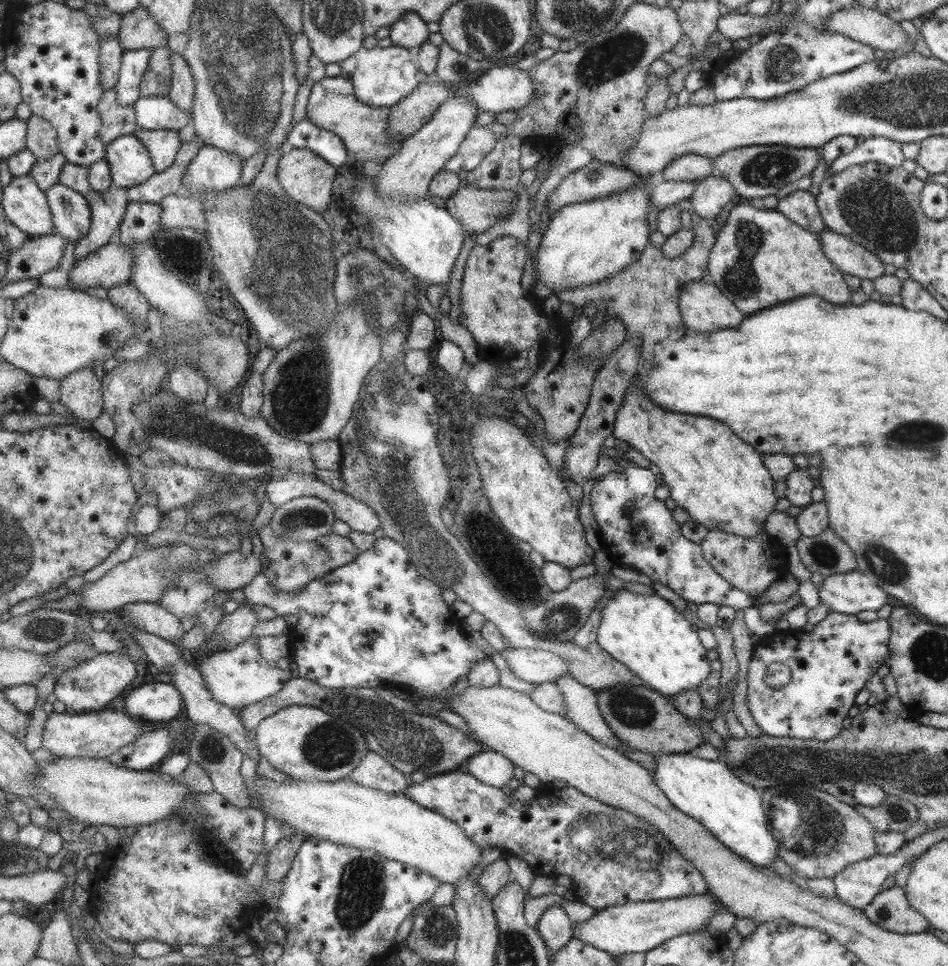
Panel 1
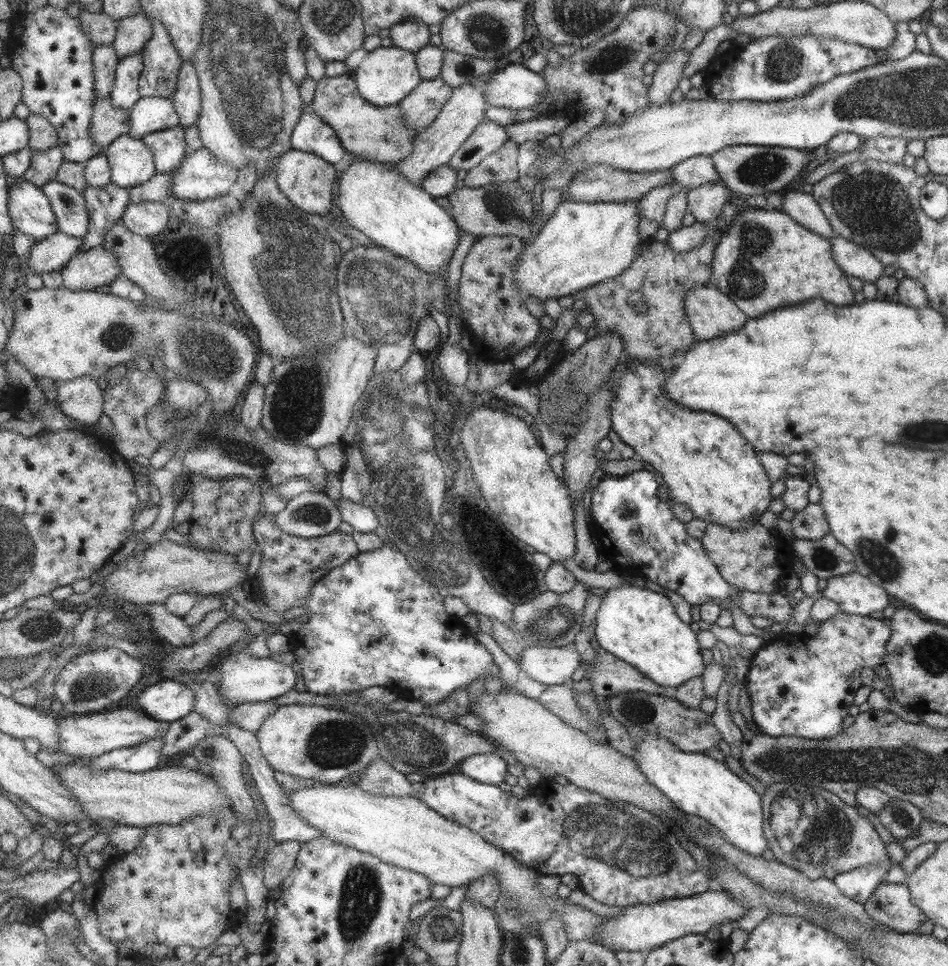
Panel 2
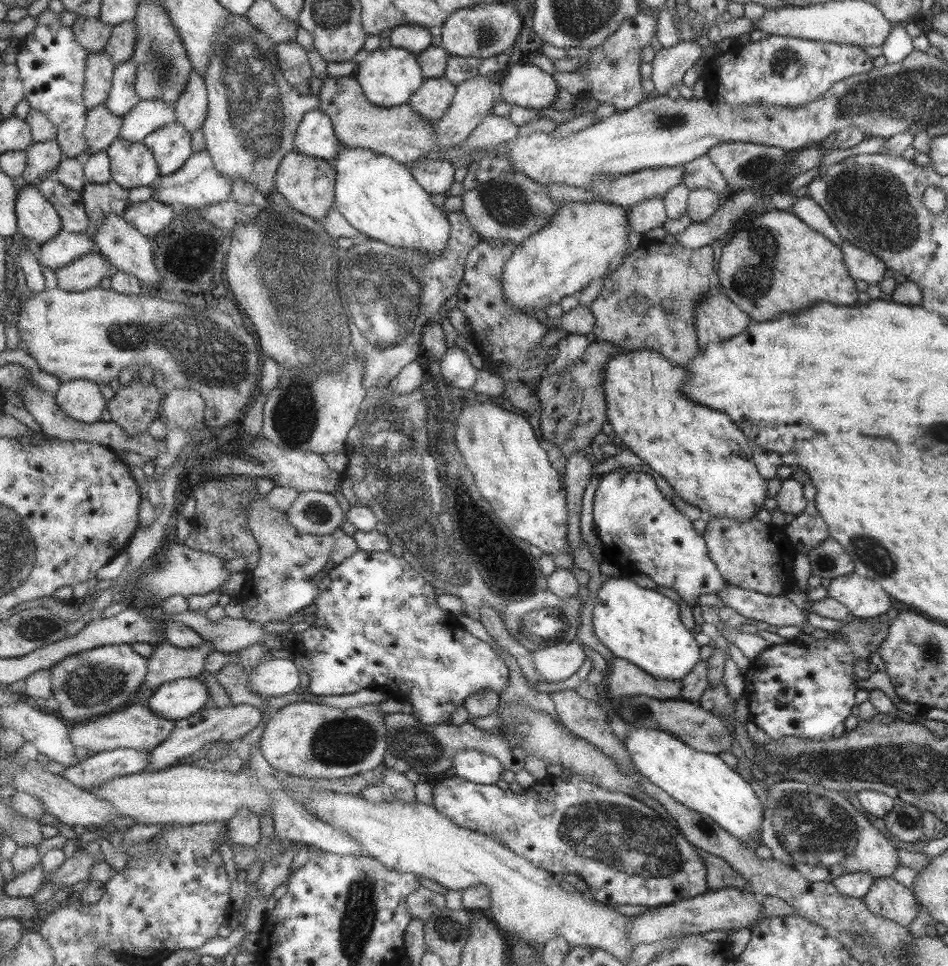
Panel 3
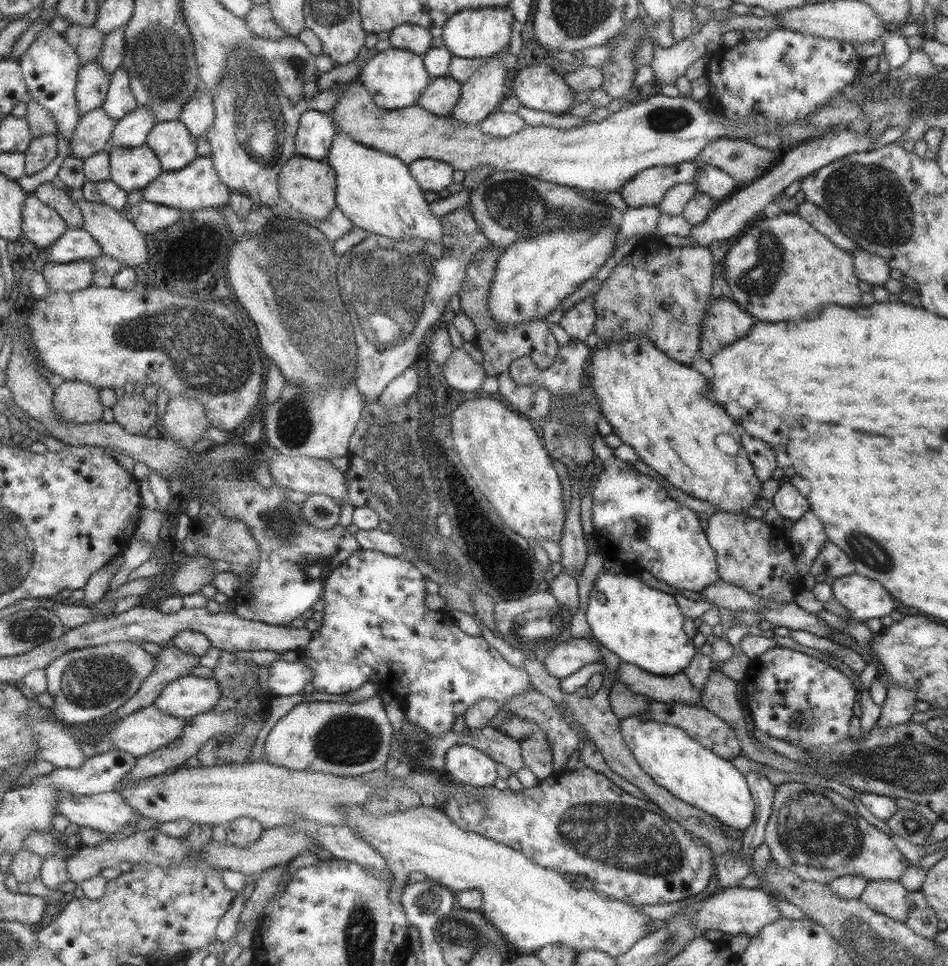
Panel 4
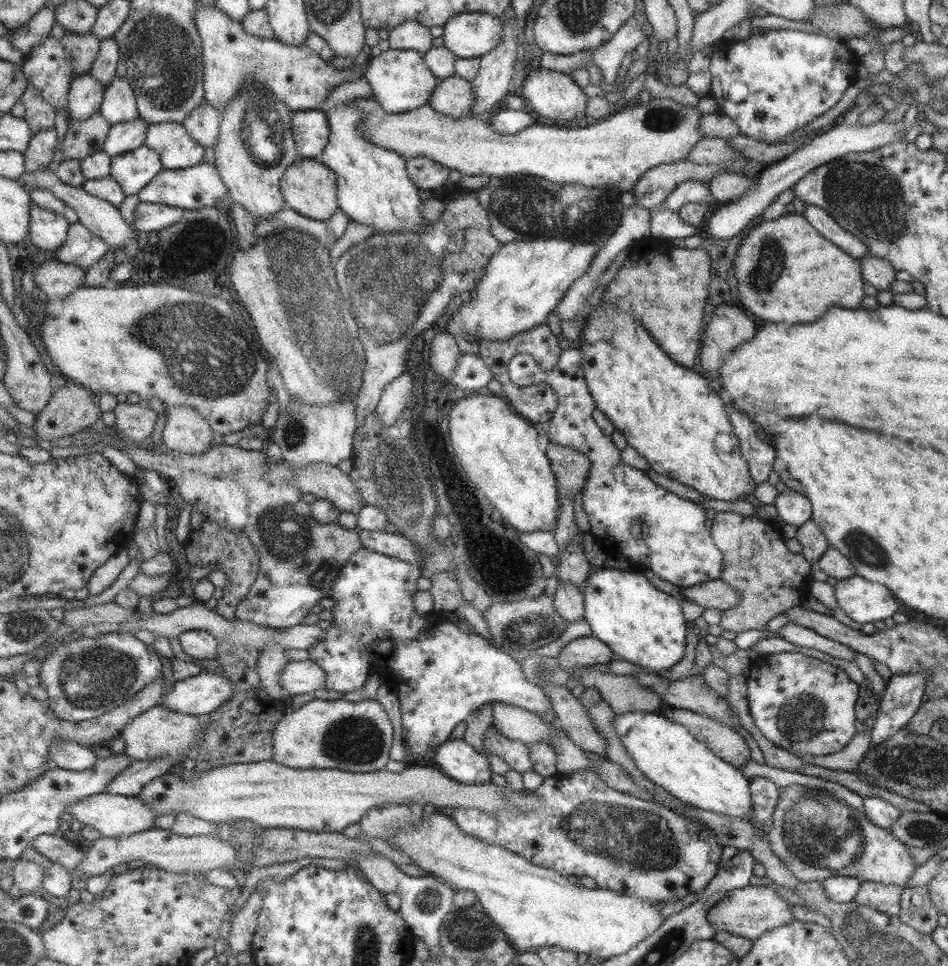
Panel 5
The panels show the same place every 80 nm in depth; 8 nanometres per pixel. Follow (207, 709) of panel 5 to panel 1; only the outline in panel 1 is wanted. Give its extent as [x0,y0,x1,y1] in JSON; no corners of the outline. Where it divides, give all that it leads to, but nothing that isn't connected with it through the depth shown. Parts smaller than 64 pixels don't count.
[123,682,186,723]

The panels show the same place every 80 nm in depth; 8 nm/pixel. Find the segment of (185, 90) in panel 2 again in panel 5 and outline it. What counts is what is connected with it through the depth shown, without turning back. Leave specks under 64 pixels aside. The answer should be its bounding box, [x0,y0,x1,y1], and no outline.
[182,98,220,148]

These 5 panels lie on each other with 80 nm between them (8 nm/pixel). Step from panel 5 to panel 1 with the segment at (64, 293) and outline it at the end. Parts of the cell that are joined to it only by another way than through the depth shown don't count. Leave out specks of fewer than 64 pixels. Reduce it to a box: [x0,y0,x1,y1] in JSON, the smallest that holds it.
[69,240,135,291]

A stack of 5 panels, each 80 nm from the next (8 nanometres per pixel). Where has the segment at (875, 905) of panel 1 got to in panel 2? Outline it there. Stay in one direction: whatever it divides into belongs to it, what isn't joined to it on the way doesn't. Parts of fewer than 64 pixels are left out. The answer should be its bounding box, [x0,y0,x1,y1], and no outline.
[864,881,926,933]

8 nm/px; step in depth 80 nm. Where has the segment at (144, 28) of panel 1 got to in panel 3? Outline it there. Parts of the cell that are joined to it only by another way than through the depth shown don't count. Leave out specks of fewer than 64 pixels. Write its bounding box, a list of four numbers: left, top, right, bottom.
[107,21,138,65]

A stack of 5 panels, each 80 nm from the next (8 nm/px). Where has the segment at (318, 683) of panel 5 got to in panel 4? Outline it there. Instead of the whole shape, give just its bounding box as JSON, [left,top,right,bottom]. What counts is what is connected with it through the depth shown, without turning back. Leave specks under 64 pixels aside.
[267,660,313,696]

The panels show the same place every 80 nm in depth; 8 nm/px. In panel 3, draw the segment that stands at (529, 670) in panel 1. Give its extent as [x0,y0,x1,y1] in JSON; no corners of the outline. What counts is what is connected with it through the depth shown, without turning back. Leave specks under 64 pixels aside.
[531,640,587,683]

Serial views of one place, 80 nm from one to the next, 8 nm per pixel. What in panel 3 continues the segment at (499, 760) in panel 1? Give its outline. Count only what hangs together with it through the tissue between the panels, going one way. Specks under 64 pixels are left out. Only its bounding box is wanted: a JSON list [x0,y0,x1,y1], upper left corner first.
[451,750,504,785]

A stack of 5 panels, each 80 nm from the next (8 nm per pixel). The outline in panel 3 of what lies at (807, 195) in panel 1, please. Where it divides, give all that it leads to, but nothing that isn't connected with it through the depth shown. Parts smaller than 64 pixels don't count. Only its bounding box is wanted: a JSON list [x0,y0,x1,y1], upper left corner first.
[789,198,845,247]

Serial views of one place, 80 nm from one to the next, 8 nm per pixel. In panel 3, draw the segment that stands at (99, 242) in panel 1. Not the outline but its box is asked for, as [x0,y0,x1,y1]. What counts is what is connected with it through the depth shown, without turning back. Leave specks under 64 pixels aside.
[81,182,130,235]

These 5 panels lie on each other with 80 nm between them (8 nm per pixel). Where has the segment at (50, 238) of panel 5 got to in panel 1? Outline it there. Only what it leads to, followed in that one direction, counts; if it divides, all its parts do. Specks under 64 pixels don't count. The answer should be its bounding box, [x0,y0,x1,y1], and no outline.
[3,175,56,237]

